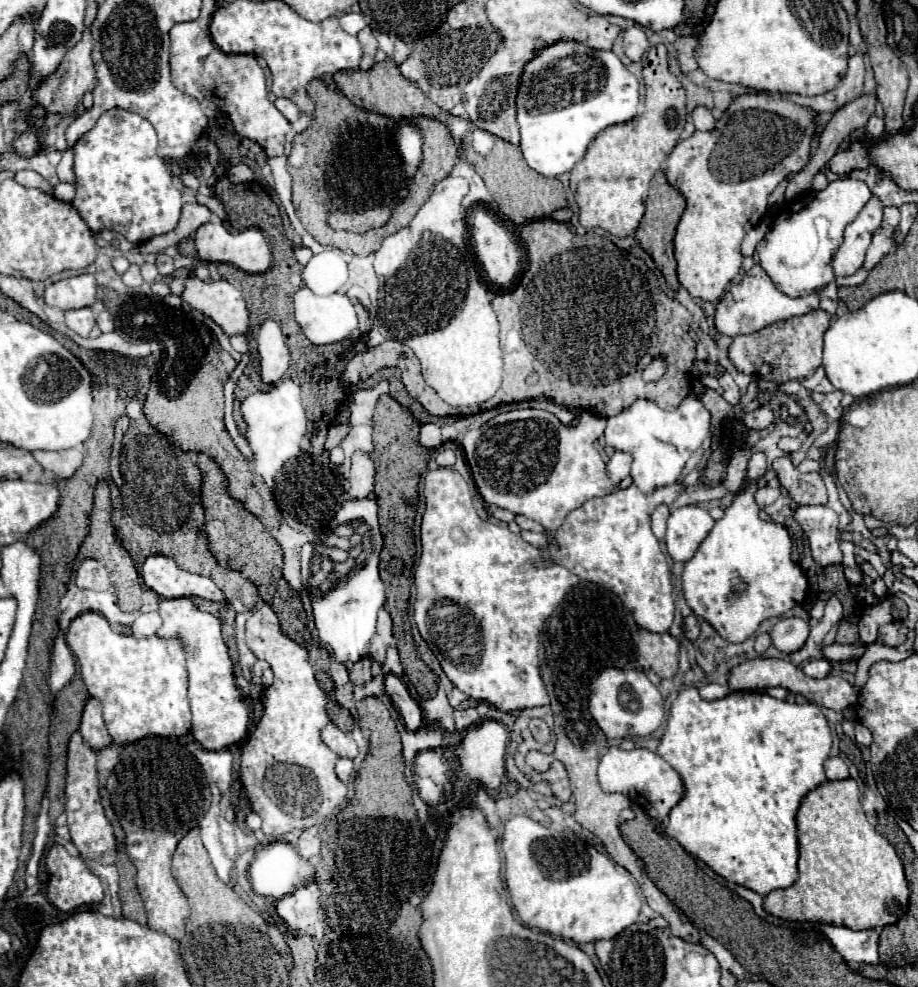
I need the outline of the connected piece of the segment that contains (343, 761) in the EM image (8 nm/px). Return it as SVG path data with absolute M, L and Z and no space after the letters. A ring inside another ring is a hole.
M339 758L339 762L337 762L337 776L339 776L343 782L349 782L349 778L353 776L353 760L349 760L349 758Z

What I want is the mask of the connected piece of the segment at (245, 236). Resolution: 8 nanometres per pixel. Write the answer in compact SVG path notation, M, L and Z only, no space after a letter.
M203 224L199 226L195 234L195 246L199 252L199 258L205 262L229 262L239 266L245 272L265 272L271 266L271 246L267 244L265 236L257 228L241 230L237 234L231 234L223 224Z

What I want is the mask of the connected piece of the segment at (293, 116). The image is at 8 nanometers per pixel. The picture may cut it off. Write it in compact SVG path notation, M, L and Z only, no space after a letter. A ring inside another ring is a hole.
M277 98L277 100L275 100L275 106L277 106L277 110L279 110L291 124L293 124L293 122L299 118L299 114L301 114L299 108L297 108L291 100L287 100L287 98Z

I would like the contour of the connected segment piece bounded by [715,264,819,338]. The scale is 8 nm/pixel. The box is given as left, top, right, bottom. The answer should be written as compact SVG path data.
M755 264L741 282L733 284L731 290L715 304L715 330L719 334L727 336L739 336L739 334L753 334L769 324L787 320L791 316L803 316L811 310L815 310L819 304L819 294L811 294L805 298L789 298L783 292L779 292L773 284L767 272Z

